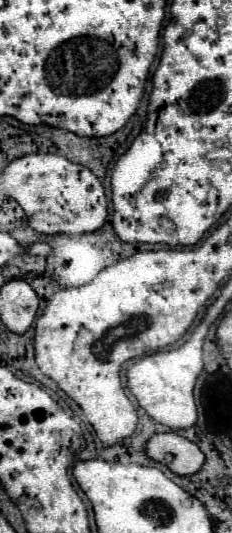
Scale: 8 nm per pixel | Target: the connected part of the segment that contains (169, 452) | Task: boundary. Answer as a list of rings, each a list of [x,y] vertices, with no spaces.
[[[177,432],[155,434],[147,444],[147,454],[149,458],[169,466],[179,476],[195,474],[205,464],[205,454],[199,446]]]

